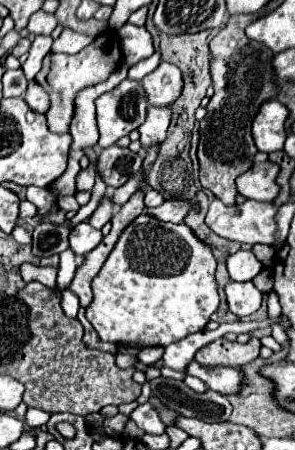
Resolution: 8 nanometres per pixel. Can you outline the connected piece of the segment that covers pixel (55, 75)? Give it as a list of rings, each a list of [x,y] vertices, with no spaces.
[[[103,31],[95,37],[91,45],[81,49],[77,55],[59,55],[51,53],[45,55],[41,71],[35,75],[35,81],[47,91],[49,95],[49,109],[45,111],[47,127],[53,133],[67,133],[69,123],[73,119],[73,103],[77,97],[77,91],[85,87],[93,87],[97,83],[103,83],[117,67],[121,65],[121,51],[119,51],[119,39],[113,31]]]

